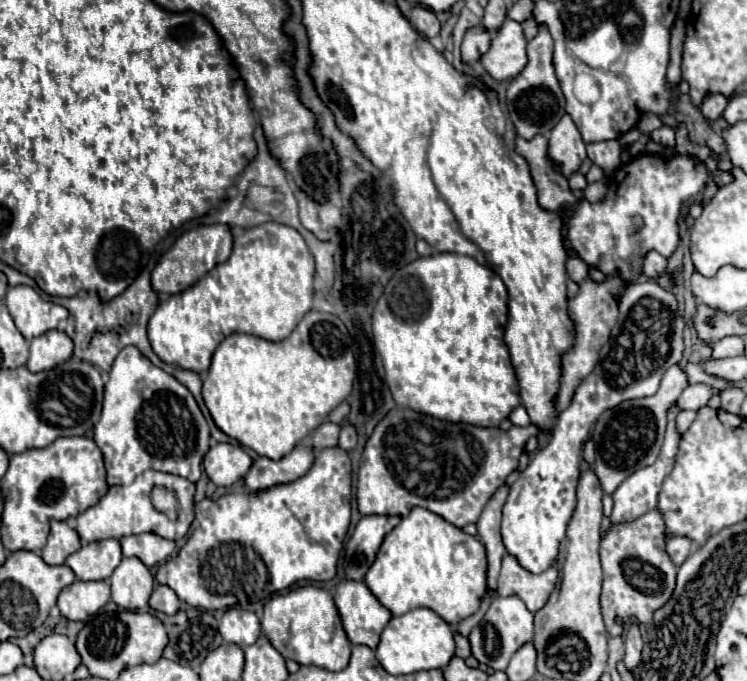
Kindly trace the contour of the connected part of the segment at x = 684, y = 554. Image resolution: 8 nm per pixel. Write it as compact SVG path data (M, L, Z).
M672 536L666 544L668 548L668 554L672 556L672 562L676 566L680 566L688 556L690 556L690 550L692 550L692 540L688 536Z

